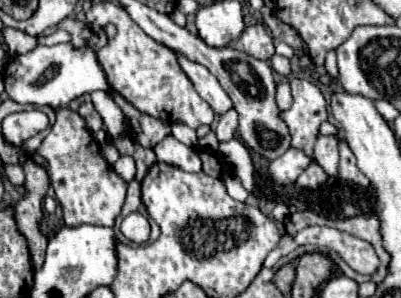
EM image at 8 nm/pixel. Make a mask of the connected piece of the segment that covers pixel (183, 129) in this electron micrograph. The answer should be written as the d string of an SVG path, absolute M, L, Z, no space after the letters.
M172 124L172 136L176 136L186 146L196 146L196 132L186 124Z

